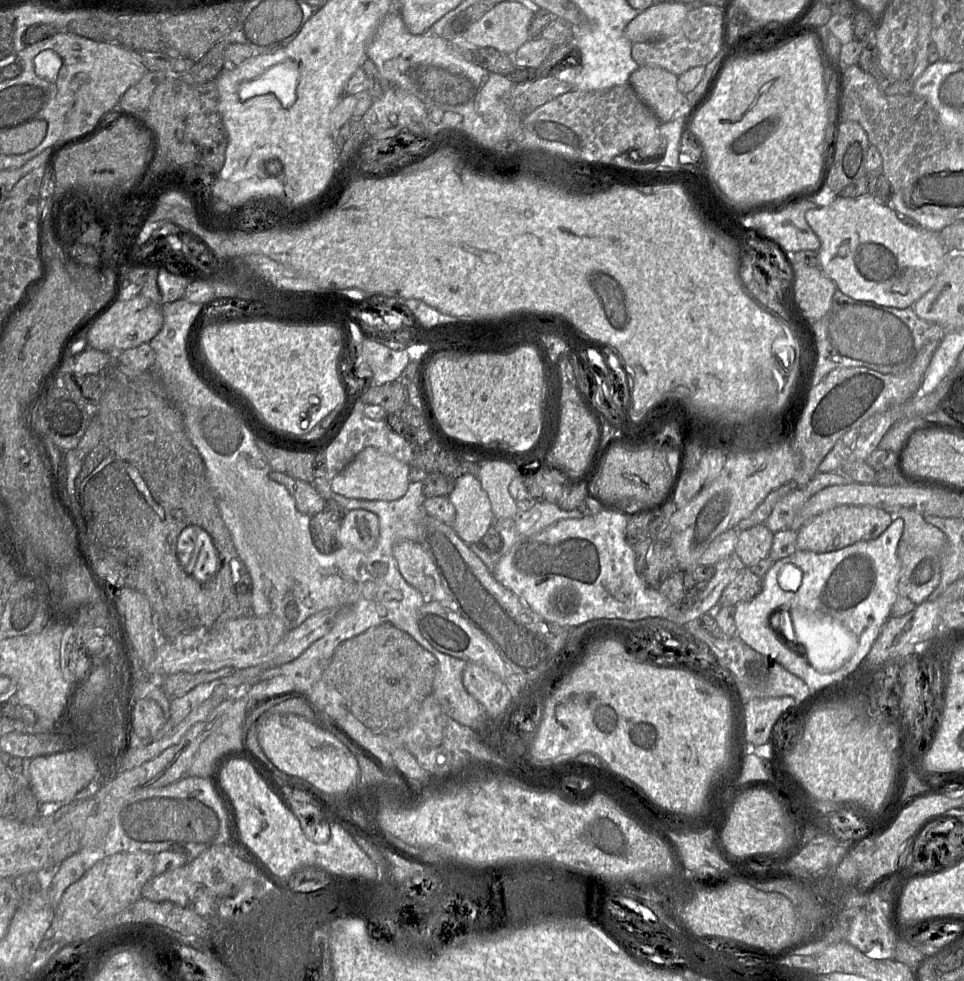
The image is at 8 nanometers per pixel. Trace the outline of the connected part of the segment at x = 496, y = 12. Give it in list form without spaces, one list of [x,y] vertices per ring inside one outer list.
[[[502,1],[494,4],[477,22],[463,35],[461,40],[451,40],[458,43],[464,57],[471,61],[471,51],[481,47],[493,47],[507,55],[513,55],[517,49],[529,39],[529,26],[533,12],[517,1]]]

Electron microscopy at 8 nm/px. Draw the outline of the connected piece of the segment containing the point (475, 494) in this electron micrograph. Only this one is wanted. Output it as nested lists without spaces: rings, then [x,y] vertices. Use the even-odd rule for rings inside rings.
[[[464,474],[455,480],[453,491],[448,496],[453,504],[456,517],[452,528],[467,544],[477,544],[493,523],[491,503],[476,475]]]

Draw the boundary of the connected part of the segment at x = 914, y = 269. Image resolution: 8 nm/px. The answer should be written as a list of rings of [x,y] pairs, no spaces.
[[[870,194],[857,198],[838,195],[830,204],[808,210],[805,219],[820,240],[821,270],[840,292],[855,300],[897,309],[912,307],[933,287],[944,267],[948,250],[938,232],[903,223],[894,209]]]

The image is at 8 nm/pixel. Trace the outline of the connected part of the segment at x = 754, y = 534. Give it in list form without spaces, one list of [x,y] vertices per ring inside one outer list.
[[[757,524],[738,534],[735,554],[750,567],[769,556],[774,533],[765,524]]]

